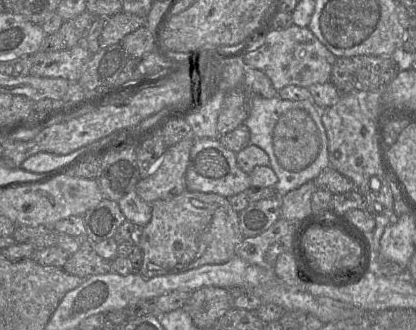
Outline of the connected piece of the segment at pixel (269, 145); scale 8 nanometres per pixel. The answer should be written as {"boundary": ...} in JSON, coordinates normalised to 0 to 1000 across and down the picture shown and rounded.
{"boundary":[[[601,288],[599,345],[587,376],[601,397],[601,433],[632,452],[647,476],[647,503],[668,536],[661,570],[671,600],[736,552],[755,548],[793,503],[772,330],[750,303],[702,306],[671,288],[654,297]]]}

